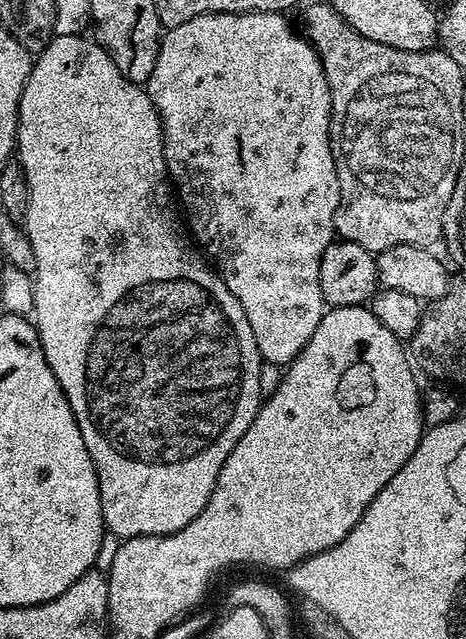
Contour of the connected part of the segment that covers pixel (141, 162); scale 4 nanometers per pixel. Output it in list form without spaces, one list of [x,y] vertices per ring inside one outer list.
[[[82,34],[55,36],[50,40],[42,52],[34,57],[19,103],[17,162],[23,167],[27,179],[25,231],[36,256],[33,323],[45,350],[45,362],[49,362],[49,370],[53,370],[77,418],[81,438],[85,438],[85,450],[89,450],[89,458],[93,458],[101,494],[104,529],[118,538],[168,536],[189,526],[189,522],[193,522],[193,518],[205,510],[213,494],[217,474],[221,474],[221,466],[225,466],[225,458],[229,458],[241,434],[249,430],[253,418],[259,412],[261,357],[253,338],[253,330],[249,326],[249,318],[245,318],[245,310],[241,310],[241,302],[233,298],[222,278],[212,271],[208,261],[196,251],[192,241],[185,235],[185,224],[180,209],[173,203],[173,188],[169,183],[167,163],[163,157],[163,127],[150,94],[146,87],[129,82],[126,74],[117,70],[107,51],[94,39],[86,38]]]

